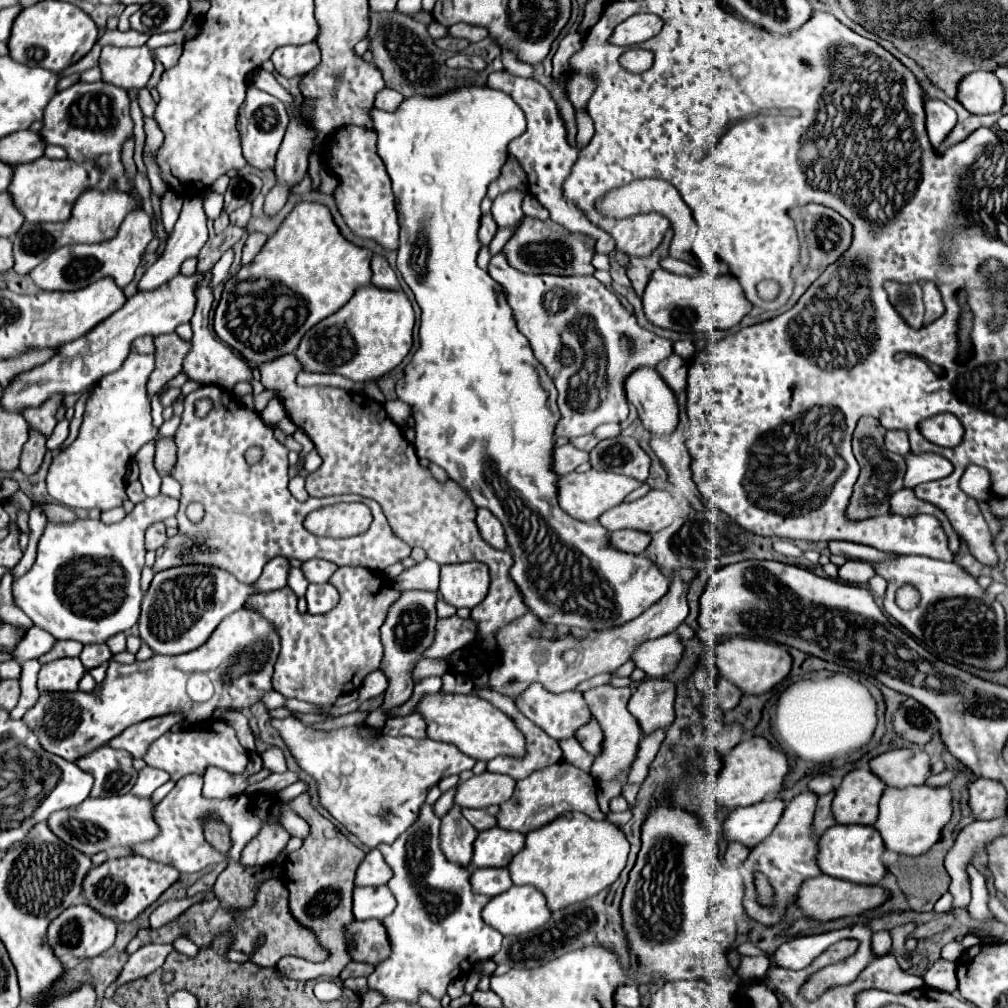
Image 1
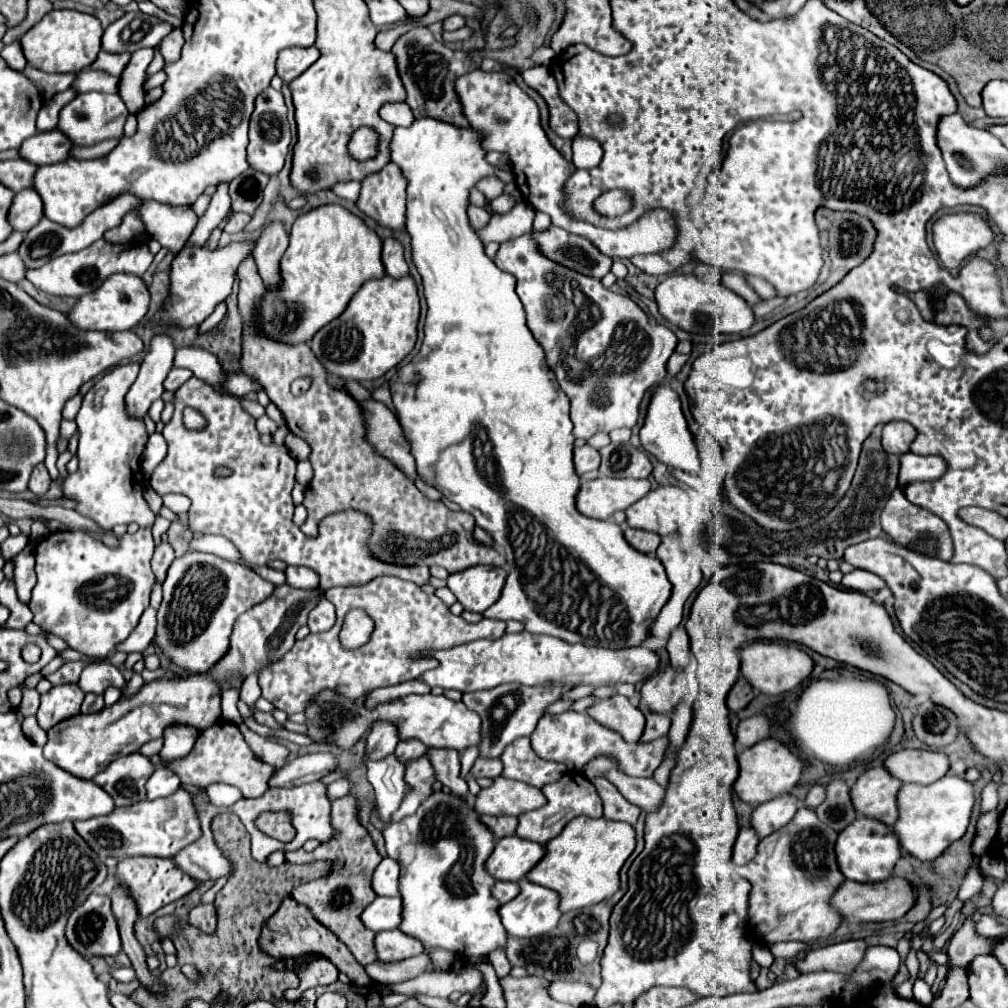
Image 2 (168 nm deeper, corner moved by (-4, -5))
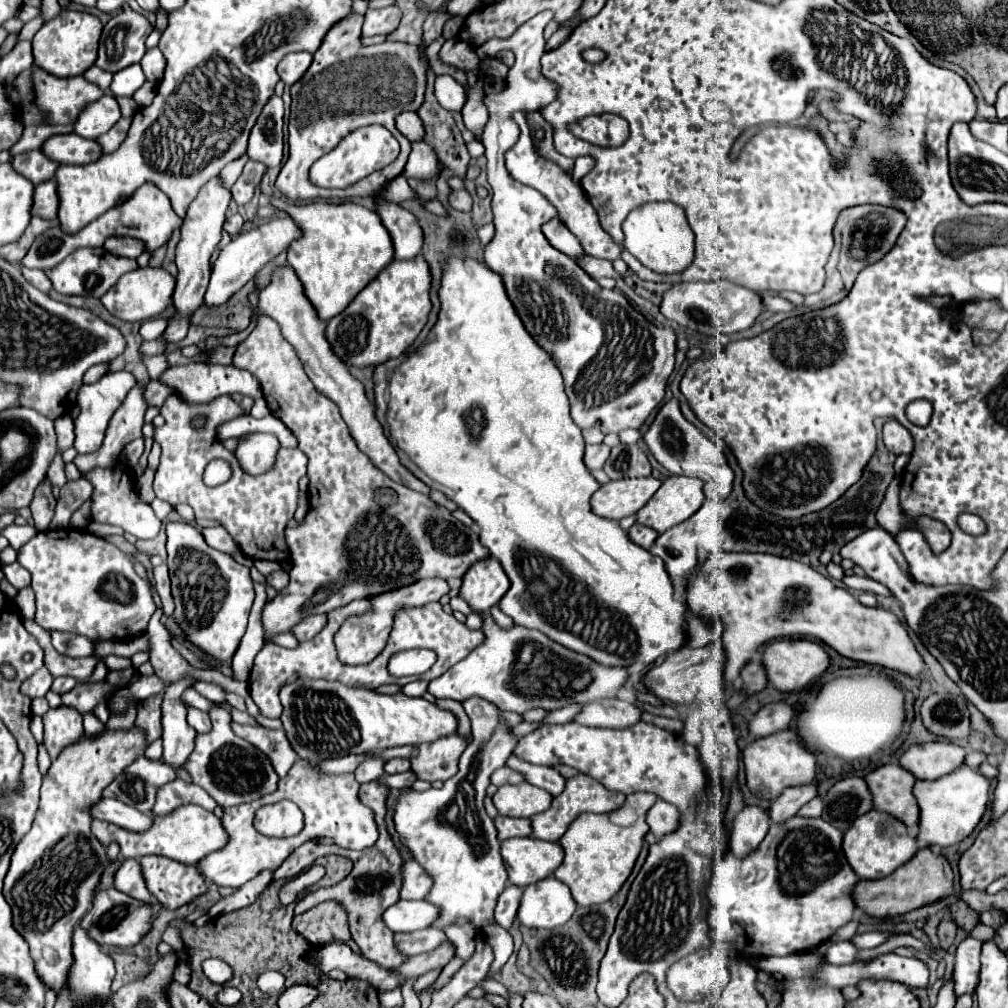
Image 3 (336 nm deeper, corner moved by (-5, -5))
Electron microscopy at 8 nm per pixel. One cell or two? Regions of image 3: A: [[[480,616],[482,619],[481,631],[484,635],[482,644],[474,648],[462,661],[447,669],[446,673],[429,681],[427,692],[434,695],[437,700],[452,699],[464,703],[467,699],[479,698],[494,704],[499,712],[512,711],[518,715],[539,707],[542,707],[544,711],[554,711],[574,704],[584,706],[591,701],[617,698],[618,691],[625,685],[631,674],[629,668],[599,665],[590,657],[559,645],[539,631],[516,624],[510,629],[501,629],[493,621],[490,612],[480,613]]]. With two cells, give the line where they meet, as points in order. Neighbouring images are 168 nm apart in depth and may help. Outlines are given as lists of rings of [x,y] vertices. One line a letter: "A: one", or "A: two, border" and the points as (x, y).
A: one

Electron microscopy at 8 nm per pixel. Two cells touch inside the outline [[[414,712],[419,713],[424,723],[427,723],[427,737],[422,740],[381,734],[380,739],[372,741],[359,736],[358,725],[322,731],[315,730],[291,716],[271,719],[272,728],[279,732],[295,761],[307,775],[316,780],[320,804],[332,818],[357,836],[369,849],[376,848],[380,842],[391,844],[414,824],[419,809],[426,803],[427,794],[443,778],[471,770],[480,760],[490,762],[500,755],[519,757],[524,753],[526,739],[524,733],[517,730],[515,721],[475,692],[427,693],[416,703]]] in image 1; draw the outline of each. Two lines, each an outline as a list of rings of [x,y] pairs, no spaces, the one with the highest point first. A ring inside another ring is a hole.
[[[475,692],[427,693],[416,703],[414,712],[419,713],[424,723],[427,723],[428,739],[456,746],[460,752],[478,761],[490,762],[500,755],[523,756],[526,739],[524,733],[517,730],[515,721]]]
[[[298,718],[271,719],[272,728],[281,735],[286,748],[295,761],[310,777],[316,780],[320,804],[331,817],[342,824],[361,843],[369,849],[376,848],[380,842],[391,844],[397,840],[409,826],[415,823],[419,809],[426,803],[427,794],[437,786],[443,778],[452,774],[461,774],[464,770],[471,770],[478,760],[466,756],[456,746],[435,742],[425,737],[422,740],[408,739],[408,737],[392,737],[380,735],[374,741],[361,738],[358,734],[358,725],[339,727],[330,731],[315,730],[305,725]]]

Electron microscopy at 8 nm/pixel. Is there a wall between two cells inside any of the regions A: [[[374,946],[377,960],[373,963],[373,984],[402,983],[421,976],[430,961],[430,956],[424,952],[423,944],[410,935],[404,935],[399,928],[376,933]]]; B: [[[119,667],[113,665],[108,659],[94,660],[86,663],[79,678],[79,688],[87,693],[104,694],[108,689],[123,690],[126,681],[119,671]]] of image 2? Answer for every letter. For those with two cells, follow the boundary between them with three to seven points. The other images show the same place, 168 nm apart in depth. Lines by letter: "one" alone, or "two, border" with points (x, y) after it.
A: two, border (423, 952), (393, 962), (377, 960)
B: one

